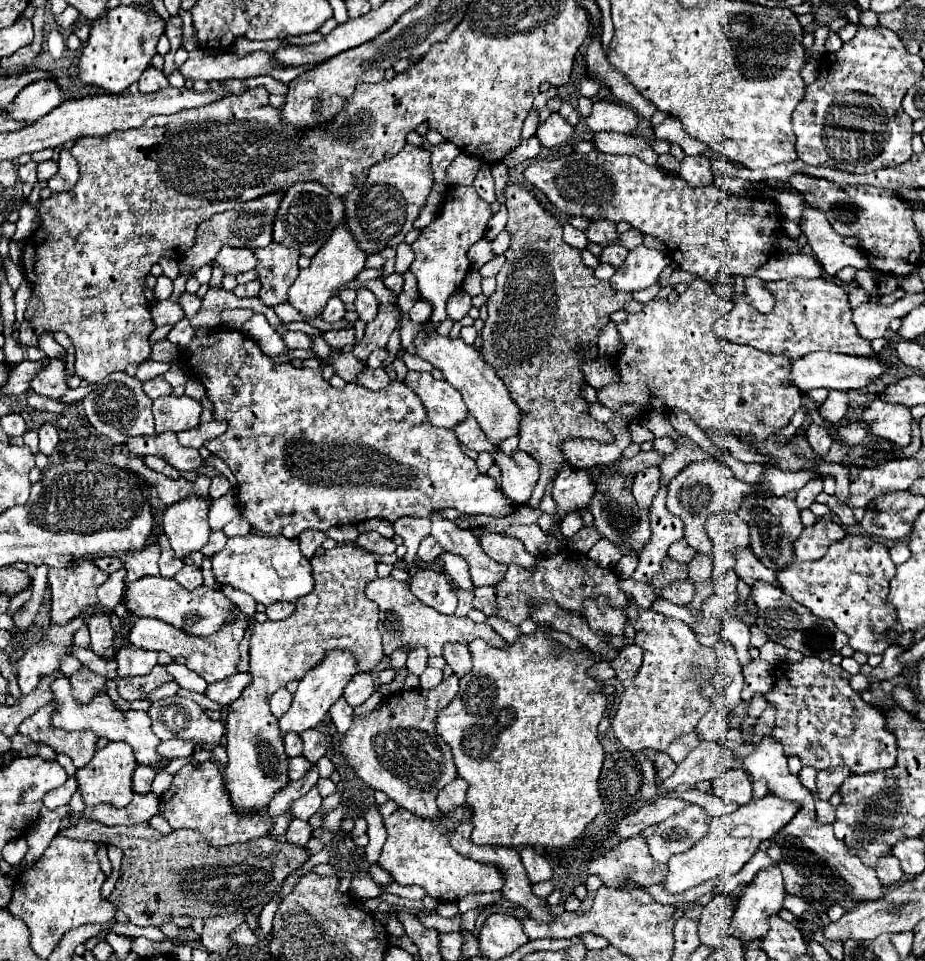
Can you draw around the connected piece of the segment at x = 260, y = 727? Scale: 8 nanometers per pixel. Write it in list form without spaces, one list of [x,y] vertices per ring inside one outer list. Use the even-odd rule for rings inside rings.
[[[328,549],[324,555],[314,555],[310,559],[314,573],[314,591],[300,597],[296,603],[296,611],[284,621],[264,621],[256,623],[250,637],[250,673],[254,681],[244,689],[244,693],[228,707],[226,717],[226,753],[228,763],[224,767],[224,787],[230,795],[234,809],[242,815],[246,813],[262,813],[272,797],[288,785],[288,755],[284,753],[284,743],[278,731],[278,719],[272,717],[268,699],[280,687],[286,687],[292,679],[302,679],[310,669],[314,669],[326,653],[334,649],[344,649],[354,653],[358,673],[370,673],[382,661],[382,643],[378,633],[378,609],[376,603],[364,597],[364,589],[370,581],[376,579],[376,563],[378,561],[348,561],[348,551],[344,549]]]

